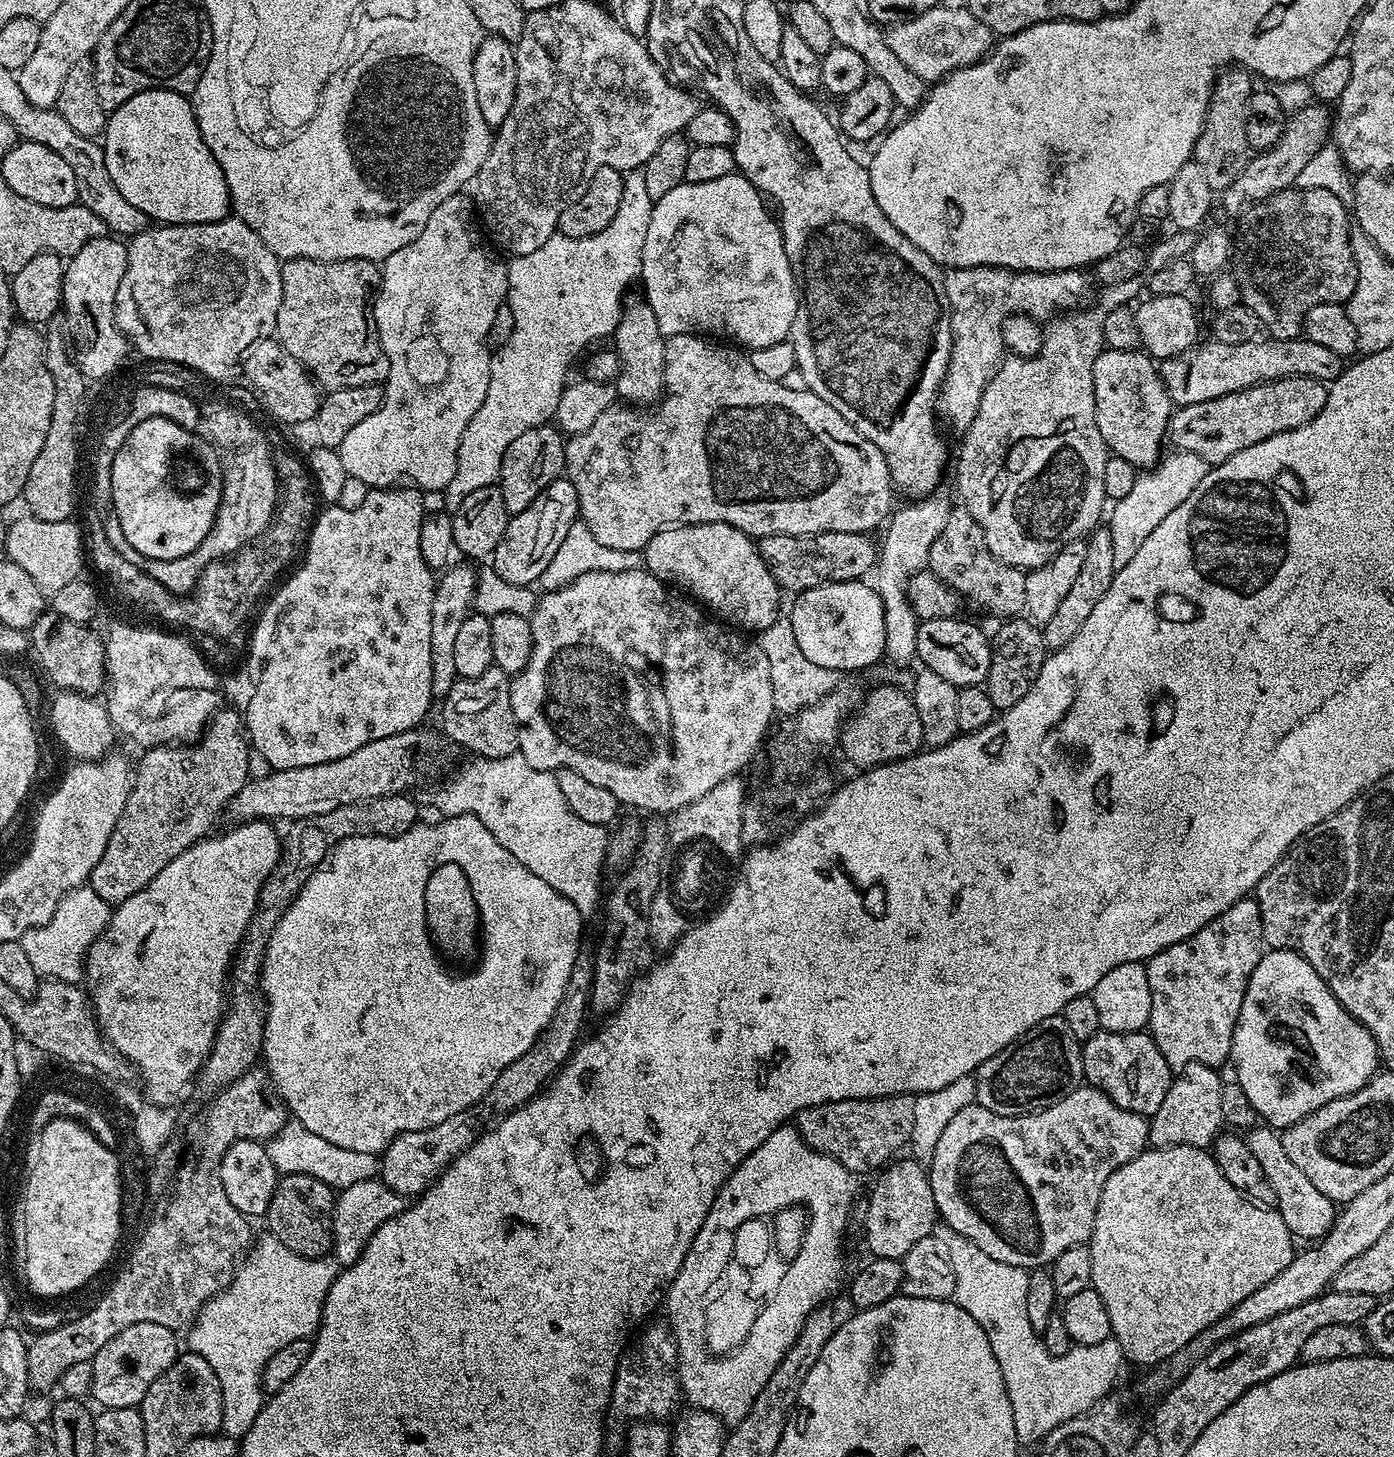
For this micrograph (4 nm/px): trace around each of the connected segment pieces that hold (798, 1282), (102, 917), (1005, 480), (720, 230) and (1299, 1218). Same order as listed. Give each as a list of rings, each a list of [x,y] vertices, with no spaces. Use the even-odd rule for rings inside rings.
[[[785,1126],[774,1130],[754,1154],[745,1158],[730,1174],[730,1178],[720,1188],[720,1193],[714,1198],[714,1206],[710,1214],[706,1214],[706,1222],[702,1222],[702,1230],[694,1238],[686,1258],[682,1262],[682,1270],[674,1278],[674,1282],[666,1290],[666,1308],[668,1304],[667,1327],[670,1329],[676,1342],[676,1360],[678,1361],[678,1383],[683,1399],[689,1400],[691,1407],[696,1410],[715,1412],[725,1425],[735,1426],[750,1414],[750,1406],[754,1406],[754,1398],[766,1386],[770,1374],[778,1370],[778,1362],[794,1346],[798,1334],[802,1334],[802,1326],[806,1318],[810,1318],[813,1310],[825,1303],[840,1288],[840,1275],[844,1272],[844,1260],[840,1257],[840,1247],[844,1244],[844,1231],[848,1228],[848,1215],[852,1212],[852,1203],[856,1200],[856,1191],[860,1184],[857,1173],[846,1170],[842,1162],[825,1152],[816,1152],[800,1139],[795,1127]],[[808,1200],[811,1204],[813,1221],[808,1233],[809,1245],[802,1269],[797,1273],[795,1280],[783,1292],[782,1296],[771,1304],[767,1311],[760,1315],[759,1321],[752,1327],[751,1337],[743,1343],[743,1347],[730,1360],[707,1361],[705,1352],[701,1349],[701,1311],[700,1295],[705,1290],[705,1285],[713,1280],[724,1264],[724,1256],[728,1256],[728,1244],[732,1244],[732,1228],[744,1220],[744,1216],[752,1216],[752,1212],[771,1212],[772,1208],[780,1208],[789,1201]]]
[[[81,885],[67,892],[50,922],[28,930],[19,939],[37,977],[79,985],[84,979],[84,959],[88,955],[89,946],[108,927],[111,913],[112,906],[98,897],[91,885]]]
[[[1067,312],[1059,315],[1056,319],[1053,319],[1046,327],[1044,331],[1044,340],[1042,344],[1042,350],[1039,351],[1038,356],[1013,356],[1007,355],[1001,364],[997,368],[995,374],[992,376],[990,382],[986,386],[986,390],[983,391],[982,400],[979,403],[978,414],[975,415],[974,422],[968,427],[967,431],[963,433],[961,437],[962,444],[958,452],[958,460],[954,462],[954,468],[956,464],[956,482],[958,484],[958,492],[962,498],[960,500],[961,505],[967,510],[972,518],[982,526],[984,537],[986,538],[987,548],[996,558],[998,558],[1003,564],[1012,565],[1015,568],[1022,568],[1025,570],[1031,570],[1045,565],[1046,562],[1054,556],[1054,554],[1060,552],[1064,549],[1070,541],[1076,541],[1083,539],[1086,535],[1089,535],[1091,531],[1097,527],[1100,523],[1100,516],[1102,510],[1106,508],[1107,496],[1103,489],[1103,471],[1105,469],[1105,464],[1108,461],[1110,455],[1108,447],[1106,446],[1105,438],[1102,437],[1102,432],[1098,428],[1096,407],[1094,406],[1094,378],[1093,378],[1093,364],[1097,360],[1098,354],[1100,354],[1105,349],[1104,342],[1104,328],[1103,328],[1103,317],[1097,312]]]
[[[739,174],[714,178],[714,182],[682,183],[654,201],[650,230],[646,230],[646,242],[642,246],[640,280],[644,284],[643,299],[654,310],[658,330],[662,330],[665,338],[699,334],[705,338],[727,338],[751,350],[774,346],[774,342],[791,337],[800,293],[786,258],[784,235],[764,203],[761,192]]]
[[[1257,1126],[1247,1133],[1246,1139],[1250,1154],[1254,1154],[1255,1160],[1266,1174],[1266,1179],[1270,1181],[1270,1186],[1274,1186],[1274,1207],[1292,1231],[1293,1237],[1300,1239],[1301,1236],[1302,1239],[1308,1240],[1304,1242],[1312,1242],[1327,1236],[1338,1215],[1337,1205],[1330,1198],[1326,1198],[1322,1190],[1317,1190],[1311,1184],[1310,1178],[1306,1178],[1306,1174],[1302,1174],[1302,1170],[1298,1170],[1298,1166],[1290,1162],[1290,1158],[1286,1158],[1286,1150],[1282,1150],[1280,1145],[1280,1132],[1275,1128]]]

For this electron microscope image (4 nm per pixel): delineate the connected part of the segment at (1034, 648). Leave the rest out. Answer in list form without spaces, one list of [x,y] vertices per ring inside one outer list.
[[[1008,618],[996,633],[991,633],[992,657],[986,687],[990,694],[990,702],[994,702],[997,710],[1014,706],[1034,686],[1034,678],[1044,665],[1046,649],[1044,647],[1044,633],[1031,619]]]

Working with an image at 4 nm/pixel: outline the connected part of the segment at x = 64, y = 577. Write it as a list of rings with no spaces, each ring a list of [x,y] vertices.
[[[24,514],[21,520],[12,520],[8,526],[6,542],[2,545],[7,559],[18,562],[44,593],[51,594],[62,590],[69,582],[74,582],[73,573],[79,563],[79,548],[76,531],[69,522],[46,522],[31,514]]]

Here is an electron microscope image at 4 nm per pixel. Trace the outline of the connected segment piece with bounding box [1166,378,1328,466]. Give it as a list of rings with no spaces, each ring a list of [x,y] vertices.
[[[1282,378],[1274,382],[1244,388],[1210,402],[1177,407],[1168,422],[1167,443],[1173,449],[1198,454],[1210,466],[1226,462],[1238,450],[1246,450],[1274,434],[1294,430],[1315,418],[1326,406],[1328,389],[1314,378]]]

